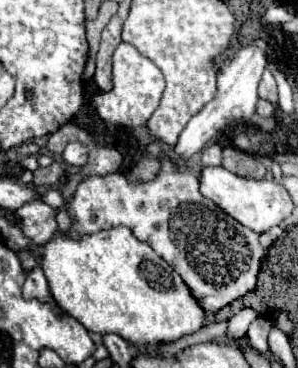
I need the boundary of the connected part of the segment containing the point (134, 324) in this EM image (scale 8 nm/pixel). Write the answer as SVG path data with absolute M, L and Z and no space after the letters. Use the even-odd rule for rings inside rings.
M113 227L95 235L83 235L79 241L59 235L53 237L47 245L35 245L35 251L41 255L41 267L57 305L61 305L61 309L65 309L97 335L117 333L135 345L155 345L177 341L183 335L193 335L205 325L205 311L191 295L181 275L147 243L137 241L127 227Z

